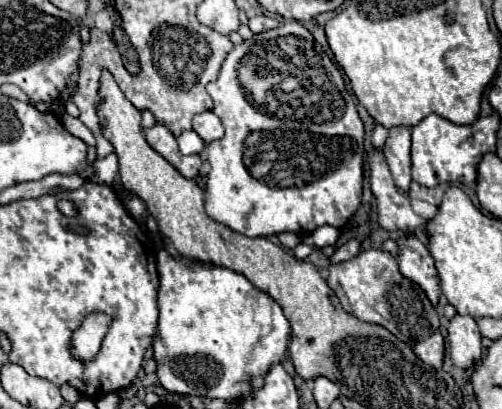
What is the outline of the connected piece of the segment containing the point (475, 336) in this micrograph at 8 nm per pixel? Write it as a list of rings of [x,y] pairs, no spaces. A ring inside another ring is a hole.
[[[456,314],[448,324],[448,338],[454,364],[464,370],[474,368],[482,358],[482,342],[476,320],[472,316]]]

